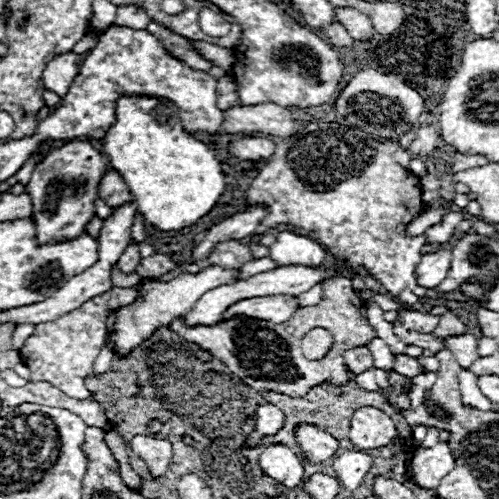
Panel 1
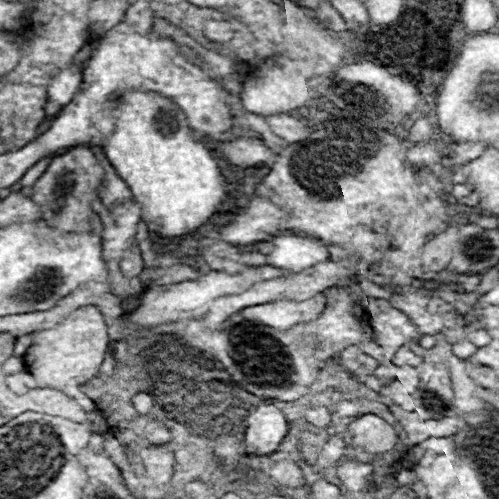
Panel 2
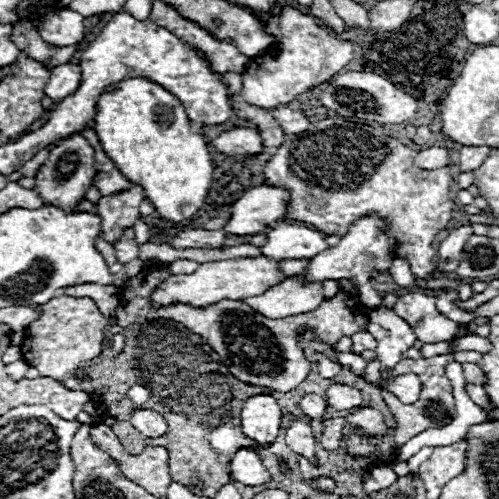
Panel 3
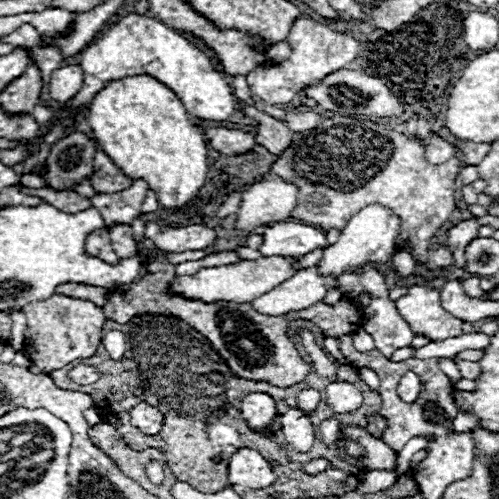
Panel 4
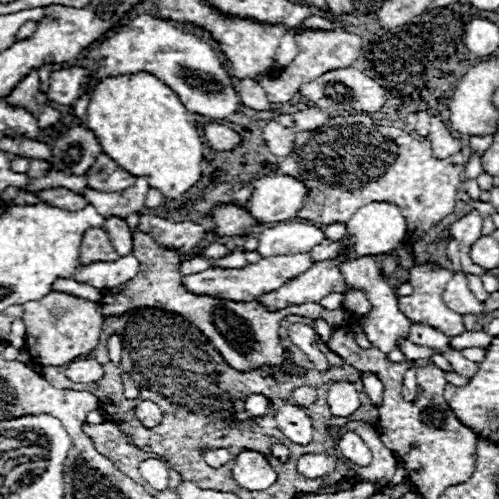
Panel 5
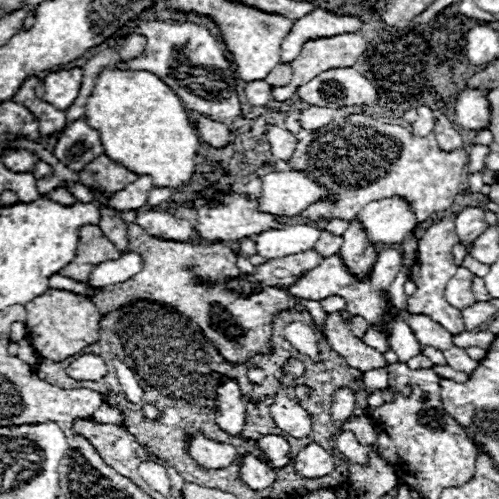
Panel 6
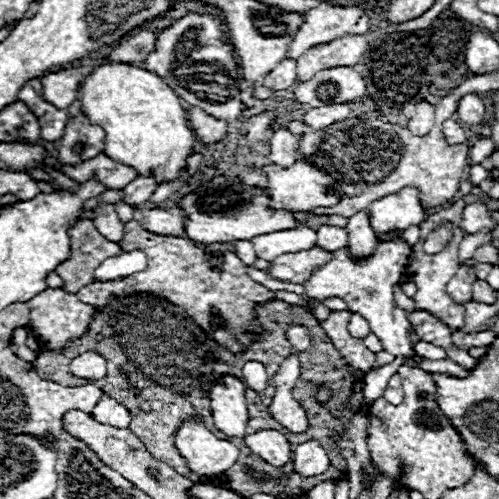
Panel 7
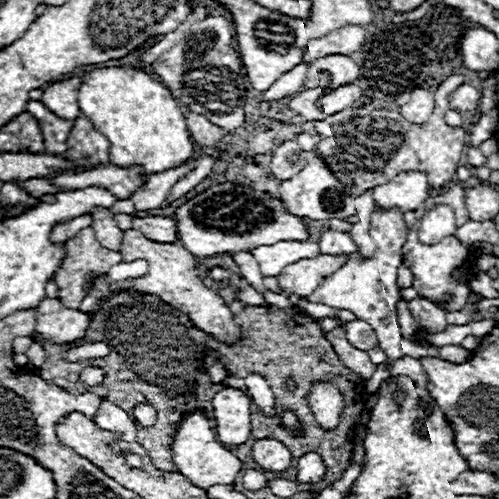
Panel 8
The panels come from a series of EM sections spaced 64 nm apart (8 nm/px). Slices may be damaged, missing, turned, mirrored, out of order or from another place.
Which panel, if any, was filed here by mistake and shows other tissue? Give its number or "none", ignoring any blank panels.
none

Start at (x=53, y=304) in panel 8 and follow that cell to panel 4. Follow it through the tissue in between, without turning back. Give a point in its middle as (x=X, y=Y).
(x=63, y=328)

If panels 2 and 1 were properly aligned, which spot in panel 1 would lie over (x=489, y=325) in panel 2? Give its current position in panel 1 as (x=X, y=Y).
(x=492, y=333)

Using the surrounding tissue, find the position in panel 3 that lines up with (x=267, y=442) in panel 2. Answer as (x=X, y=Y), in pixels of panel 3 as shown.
(x=264, y=434)

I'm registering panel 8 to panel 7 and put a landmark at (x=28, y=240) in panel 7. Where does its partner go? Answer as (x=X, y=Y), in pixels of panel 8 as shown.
(x=31, y=251)

